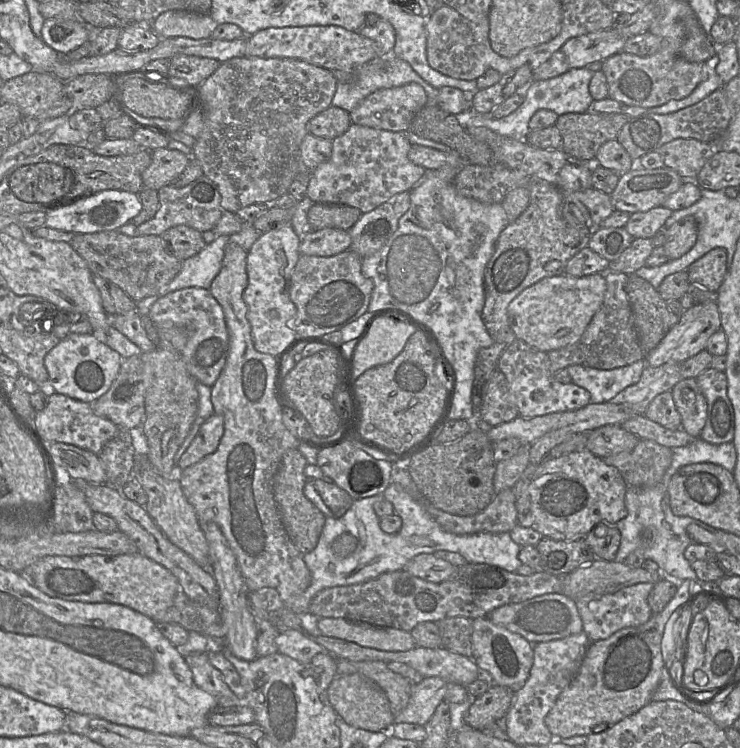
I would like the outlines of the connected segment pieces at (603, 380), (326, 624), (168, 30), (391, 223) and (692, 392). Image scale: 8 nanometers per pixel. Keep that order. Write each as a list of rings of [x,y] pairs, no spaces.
[[[645,359],[620,368],[601,370],[581,365],[567,367],[572,383],[590,393],[590,402],[599,404],[610,402],[619,392],[636,384],[646,367]]]
[[[319,618],[318,628],[323,636],[380,651],[403,652],[416,647],[410,632],[391,627],[377,627],[343,618]]]
[[[166,11],[152,23],[152,30],[160,38],[187,37],[191,39],[209,38],[217,27],[209,14],[189,11]]]
[[[405,191],[385,202],[371,212],[364,213],[348,231],[351,236],[350,250],[361,258],[368,257],[381,249],[398,228],[400,218],[410,208],[410,192]]]
[[[681,379],[671,393],[681,415],[681,428],[695,438],[700,437],[707,419],[707,401],[696,379]]]

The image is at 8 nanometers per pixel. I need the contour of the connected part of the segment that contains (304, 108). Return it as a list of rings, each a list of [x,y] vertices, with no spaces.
[[[242,56],[221,62],[219,67],[199,86],[196,90],[197,101],[194,107],[196,111],[203,113],[203,128],[195,138],[195,144],[192,147],[193,155],[198,160],[203,170],[203,175],[216,184],[221,196],[222,210],[236,213],[238,210],[256,203],[274,204],[276,199],[288,193],[291,183],[297,179],[298,151],[302,140],[308,133],[308,122],[331,105],[337,87],[337,79],[334,72],[300,59]]]

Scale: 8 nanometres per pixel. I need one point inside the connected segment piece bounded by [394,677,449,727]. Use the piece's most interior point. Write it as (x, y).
(425, 697)

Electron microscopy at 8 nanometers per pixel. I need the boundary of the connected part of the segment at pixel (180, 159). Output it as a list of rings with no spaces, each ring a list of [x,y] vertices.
[[[159,148],[152,151],[152,160],[142,174],[144,189],[159,190],[170,185],[186,168],[189,157],[178,150]]]

